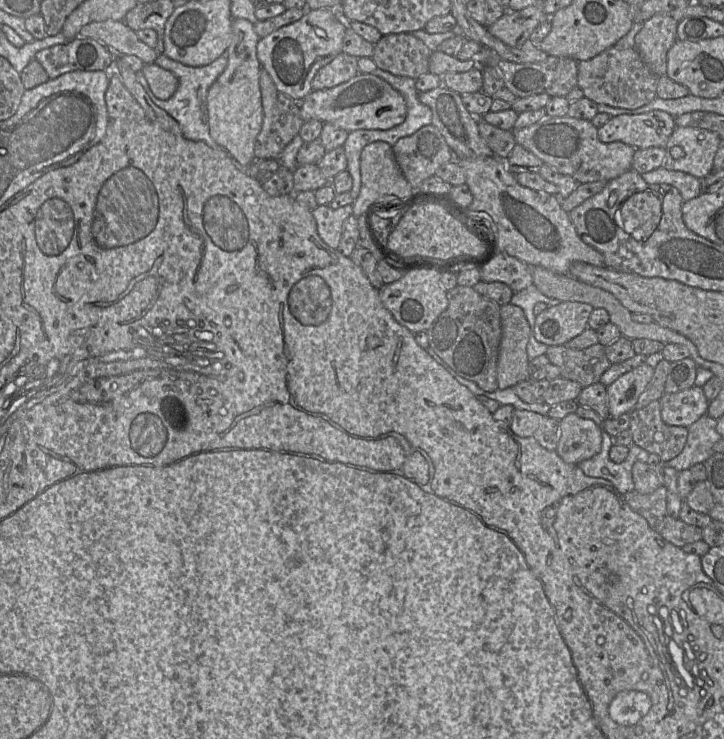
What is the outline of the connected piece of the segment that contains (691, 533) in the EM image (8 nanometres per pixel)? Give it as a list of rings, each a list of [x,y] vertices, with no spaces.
[[[664,486],[650,494],[630,491],[624,494],[624,500],[656,533],[676,547],[682,548],[703,538],[703,528],[686,524],[668,513]]]

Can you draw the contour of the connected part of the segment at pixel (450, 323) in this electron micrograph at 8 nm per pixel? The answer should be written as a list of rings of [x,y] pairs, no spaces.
[[[456,285],[447,292],[448,307],[427,330],[429,346],[459,375],[481,389],[498,389],[497,362],[502,337],[500,307],[473,287]]]

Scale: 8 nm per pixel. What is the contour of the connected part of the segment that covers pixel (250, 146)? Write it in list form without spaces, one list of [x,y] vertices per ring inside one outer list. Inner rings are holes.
[[[233,19],[227,66],[207,94],[210,136],[242,165],[251,164],[256,159],[254,146],[263,122],[259,84],[261,65],[257,58],[259,39],[253,23],[246,19]]]

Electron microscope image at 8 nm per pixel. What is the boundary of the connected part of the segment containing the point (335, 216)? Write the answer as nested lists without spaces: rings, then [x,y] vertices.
[[[351,204],[336,209],[331,208],[329,205],[318,205],[312,210],[317,232],[330,248],[338,248],[344,222],[352,214]]]

